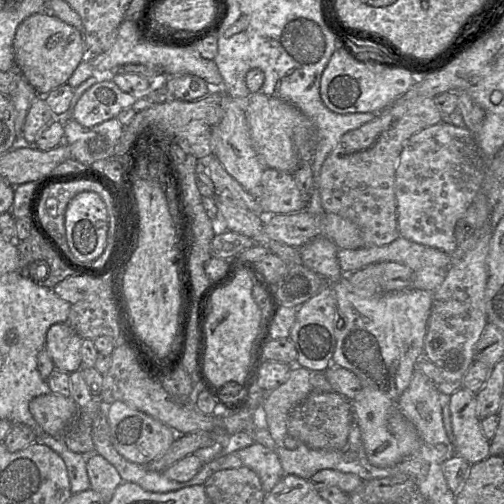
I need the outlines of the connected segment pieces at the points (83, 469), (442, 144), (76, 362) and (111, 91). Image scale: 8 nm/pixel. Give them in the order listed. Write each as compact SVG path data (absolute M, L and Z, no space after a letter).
M47 434L39 435L39 442L56 452L64 461L72 494L89 490L91 483L87 473L87 457L68 449L62 438L55 438Z
M447 122L413 134L404 144L395 170L395 199L398 231L401 237L452 254L457 246L454 229L457 221L477 195L486 173L486 158L480 151L476 135L468 128Z
M67 323L53 324L46 333L45 350L56 369L73 373L82 369L83 339Z
M112 80L101 81L83 93L74 107L72 118L89 128L116 118L128 107L139 109L138 100L123 92Z

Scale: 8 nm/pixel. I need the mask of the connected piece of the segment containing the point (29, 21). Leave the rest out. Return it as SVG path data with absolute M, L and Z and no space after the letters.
M47 12L33 14L19 25L13 40L13 53L15 67L38 95L46 95L66 84L80 62L88 56L82 34Z

